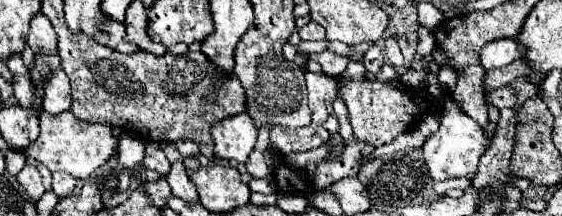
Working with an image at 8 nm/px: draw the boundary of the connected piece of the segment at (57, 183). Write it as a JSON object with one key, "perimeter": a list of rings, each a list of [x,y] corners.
{"perimeter":[[[52,173],[52,191],[58,195],[58,197],[66,197],[70,195],[74,189],[76,189],[76,179],[66,175],[66,173]]]}

